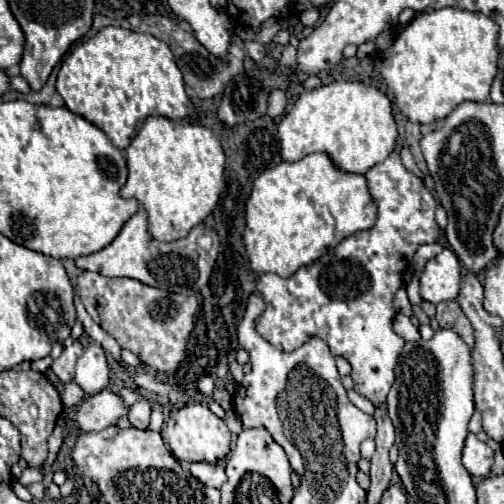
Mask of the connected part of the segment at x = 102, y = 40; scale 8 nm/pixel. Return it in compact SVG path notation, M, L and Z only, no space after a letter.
M116 26L102 28L96 36L80 42L72 48L72 52L64 58L64 62L60 66L56 90L64 98L68 110L72 110L72 112L88 118L96 126L100 126L116 148L126 148L130 144L132 136L136 134L140 120L144 120L148 116L164 116L170 120L182 120L182 118L190 116L194 110L190 98L184 92L184 80L172 58L170 48L162 40L158 40L150 34L132 32L132 30L124 30L124 28L116 28Z

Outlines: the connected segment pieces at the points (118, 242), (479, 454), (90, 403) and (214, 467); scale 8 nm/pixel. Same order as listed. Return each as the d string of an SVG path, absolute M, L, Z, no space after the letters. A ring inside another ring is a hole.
M140 208L120 230L120 234L100 252L94 252L90 256L76 258L76 266L80 270L94 270L104 276L126 276L140 280L148 286L156 286L168 292L196 292L196 282L208 282L214 262L220 254L220 240L216 232L208 232L212 228L198 224L190 230L190 234L178 242L160 242L150 236L148 232L148 214L144 208ZM208 234L212 238L212 246L204 248L198 244L198 238Z
M468 434L466 446L462 452L462 464L474 478L486 478L494 464L494 450L480 442L476 434Z
M102 390L98 394L88 396L78 412L76 412L76 424L80 430L88 432L100 432L112 424L116 424L122 416L128 416L128 406L124 400L114 394L112 390Z
M192 462L190 464L190 474L206 484L206 486L212 486L212 488L220 488L224 484L224 478L226 478L226 472L222 466L218 464L210 464L210 462Z

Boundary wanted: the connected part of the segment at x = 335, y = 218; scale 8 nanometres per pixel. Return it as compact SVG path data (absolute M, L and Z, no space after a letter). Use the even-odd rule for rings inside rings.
M326 152L308 154L298 162L280 162L278 166L264 170L252 188L252 196L246 202L246 230L244 244L250 258L250 268L256 272L274 272L278 276L290 276L300 266L318 260L328 248L336 248L344 238L370 230L376 224L376 204L368 192L364 174L352 174L340 170Z

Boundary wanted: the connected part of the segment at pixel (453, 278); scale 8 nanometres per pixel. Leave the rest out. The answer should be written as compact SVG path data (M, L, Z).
M450 248L430 258L420 276L420 296L432 304L454 300L460 290L460 262Z

